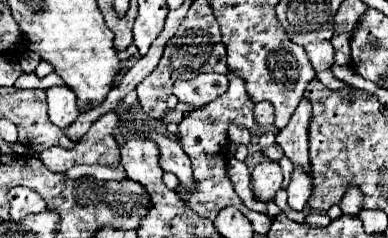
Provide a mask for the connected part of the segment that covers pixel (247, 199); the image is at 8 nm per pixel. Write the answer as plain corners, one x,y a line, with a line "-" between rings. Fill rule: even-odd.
234,157
228,159
228,177
234,183
234,189
236,189
238,197
242,199
242,203
248,209
265,213
267,205
254,199
254,193
252,193
252,187
250,187
250,171
248,171
248,167
242,161
238,161

